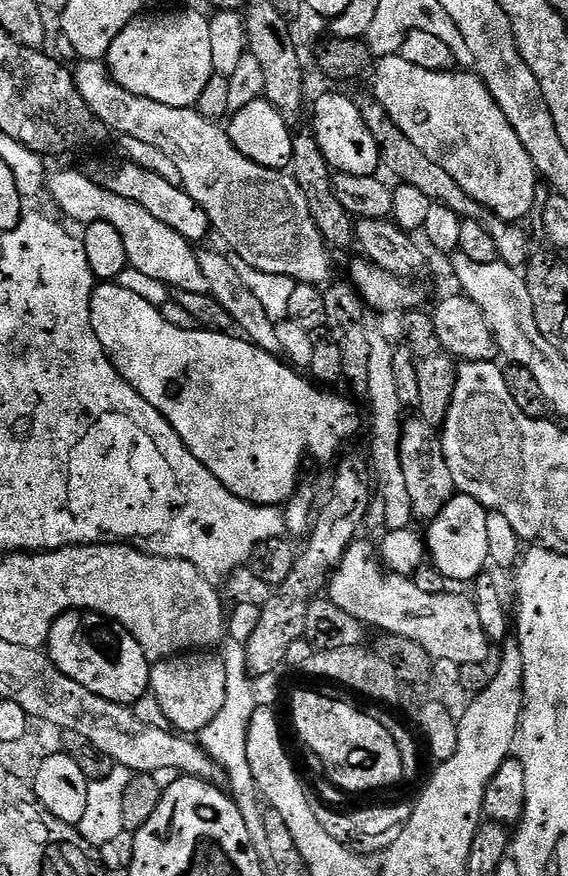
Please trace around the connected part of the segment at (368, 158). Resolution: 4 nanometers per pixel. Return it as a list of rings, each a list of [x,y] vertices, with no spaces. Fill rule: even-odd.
[[[340,90],[332,91],[318,98],[311,105],[311,131],[329,167],[336,172],[358,174],[359,176],[374,176],[381,171],[378,142],[374,142],[374,134],[366,130],[366,122],[362,122],[359,103],[348,96],[343,96]]]

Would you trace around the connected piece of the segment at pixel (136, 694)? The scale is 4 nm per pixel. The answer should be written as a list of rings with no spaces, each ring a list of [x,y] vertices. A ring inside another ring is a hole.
[[[67,612],[56,619],[48,634],[46,655],[53,666],[66,674],[66,678],[78,682],[78,686],[86,686],[86,690],[98,694],[98,698],[132,706],[149,695],[152,664],[142,648],[122,625],[99,616],[97,612]]]

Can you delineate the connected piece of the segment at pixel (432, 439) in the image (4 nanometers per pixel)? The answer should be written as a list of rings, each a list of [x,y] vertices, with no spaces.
[[[419,418],[405,419],[400,430],[400,457],[406,491],[410,494],[410,506],[414,506],[414,517],[417,521],[430,522],[444,509],[446,502],[457,495],[437,429]]]

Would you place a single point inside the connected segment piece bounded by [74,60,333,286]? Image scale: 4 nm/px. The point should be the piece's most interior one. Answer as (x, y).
(261, 213)

